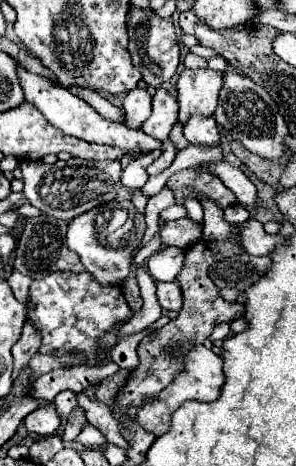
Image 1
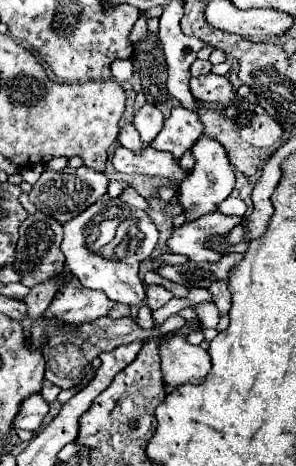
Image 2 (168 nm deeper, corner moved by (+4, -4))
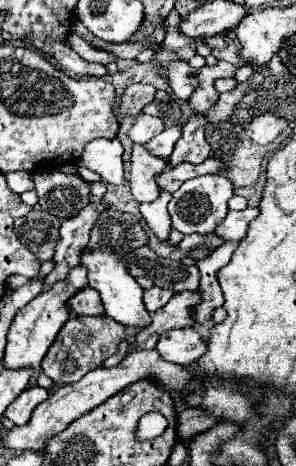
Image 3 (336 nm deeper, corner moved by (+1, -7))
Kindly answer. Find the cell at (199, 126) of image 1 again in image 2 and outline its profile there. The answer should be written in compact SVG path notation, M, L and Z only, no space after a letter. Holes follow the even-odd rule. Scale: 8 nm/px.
M202 136L194 146L192 146L192 156L196 158L196 168L192 174L188 174L180 186L180 204L184 206L186 220L196 220L196 216L214 212L218 204L228 198L228 194L234 188L234 172L230 168L230 162L226 158L226 152L220 142L214 138Z

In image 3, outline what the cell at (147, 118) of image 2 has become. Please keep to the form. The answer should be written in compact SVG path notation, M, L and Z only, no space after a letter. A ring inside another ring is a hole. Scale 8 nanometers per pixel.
M141 113L133 126L127 131L127 137L133 143L141 143L141 145L147 143L149 139L153 139L155 135L159 135L161 131L165 129L163 121L159 117L151 117L151 115L145 115Z

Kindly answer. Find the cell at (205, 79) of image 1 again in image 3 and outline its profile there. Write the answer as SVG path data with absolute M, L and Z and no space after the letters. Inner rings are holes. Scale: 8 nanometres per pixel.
M173 125L169 129L161 131L159 135L155 135L155 139L151 139L149 143L145 143L143 147L151 155L155 155L155 157L167 157L167 155L171 155L171 151L173 151L175 141L179 139L179 135L181 135L181 127L179 125Z

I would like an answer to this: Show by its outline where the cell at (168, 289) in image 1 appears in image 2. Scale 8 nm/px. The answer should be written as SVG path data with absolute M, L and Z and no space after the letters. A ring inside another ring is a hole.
M148 286L146 288L146 304L152 310L162 308L170 298L172 298L172 294L166 288L162 288L162 286Z

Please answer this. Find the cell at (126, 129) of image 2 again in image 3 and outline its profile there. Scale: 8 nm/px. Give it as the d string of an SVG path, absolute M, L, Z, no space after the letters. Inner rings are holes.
M133 145L129 185L133 197L139 203L151 201L159 195L159 185L155 179L159 173L163 173L163 169L165 169L165 159L153 157L151 153L145 151L143 145Z

